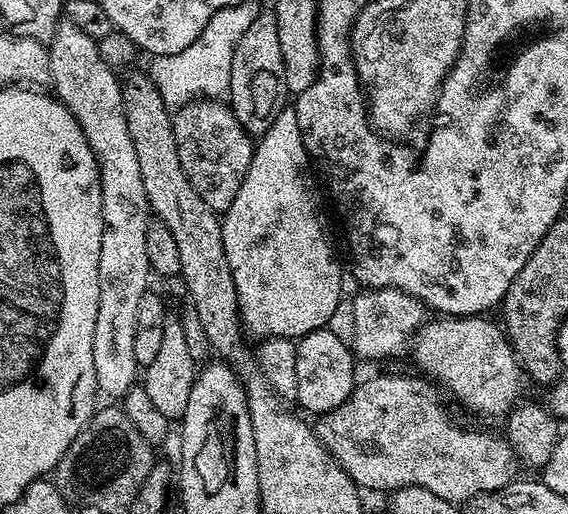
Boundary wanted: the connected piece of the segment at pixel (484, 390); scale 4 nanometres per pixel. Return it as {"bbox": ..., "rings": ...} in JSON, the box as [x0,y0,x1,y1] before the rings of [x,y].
{"bbox":[412,317,524,415],"rings":[[[490,317],[432,319],[414,332],[412,352],[417,370],[435,384],[446,386],[468,410],[478,415],[509,415],[522,397],[524,372],[505,330],[499,324],[497,327]]]}

